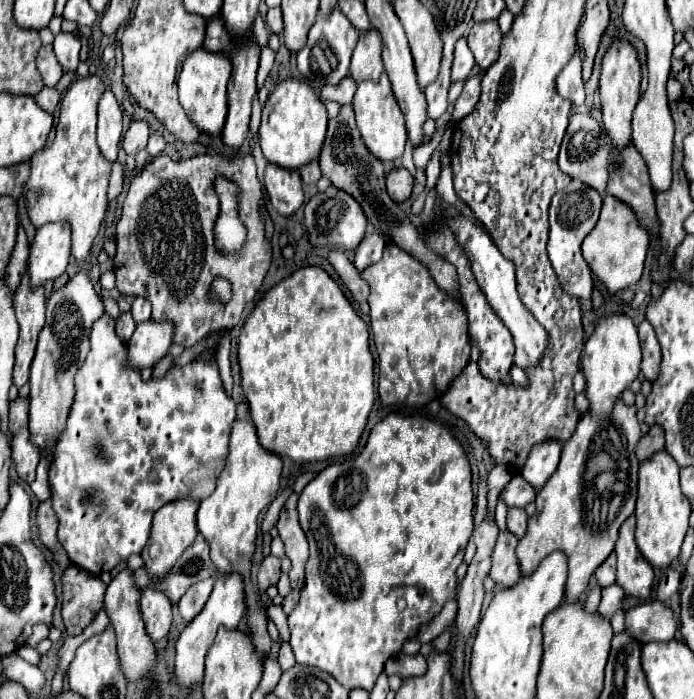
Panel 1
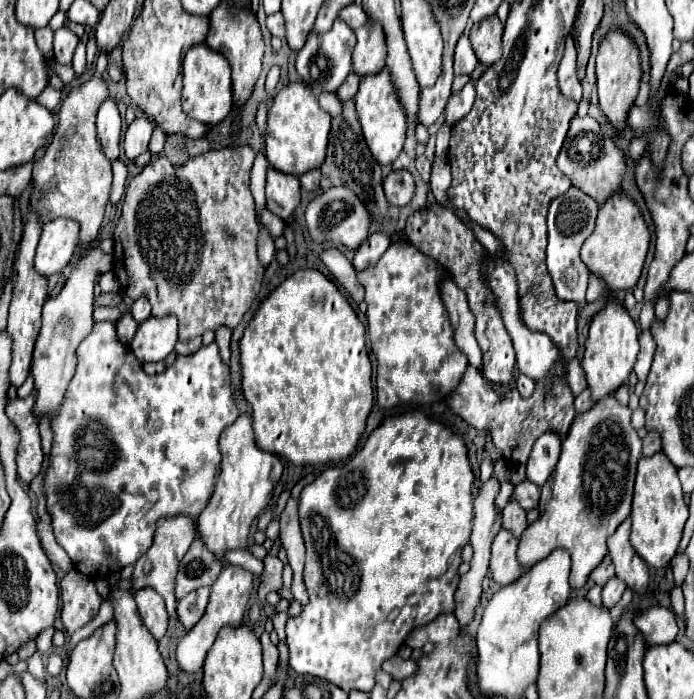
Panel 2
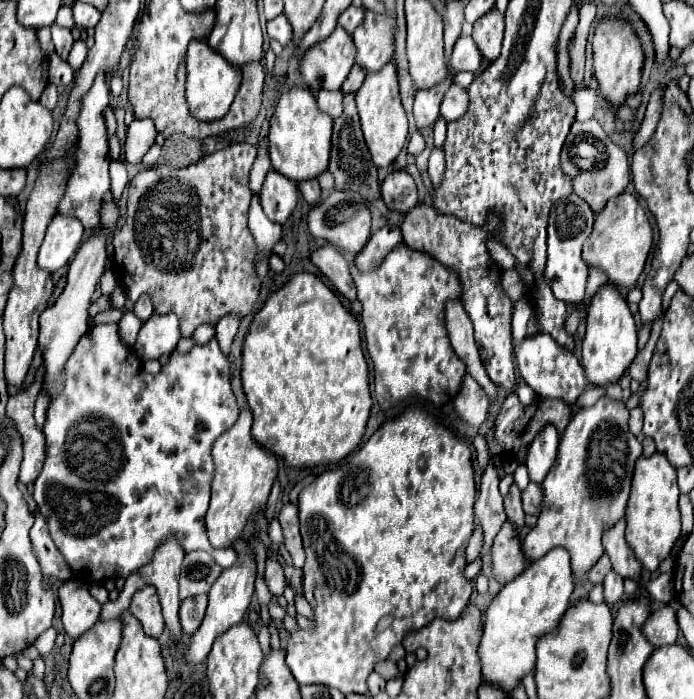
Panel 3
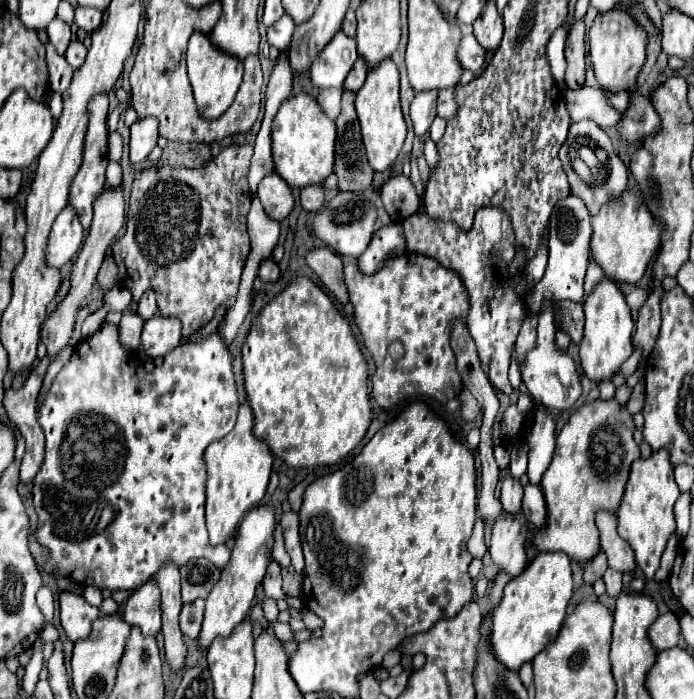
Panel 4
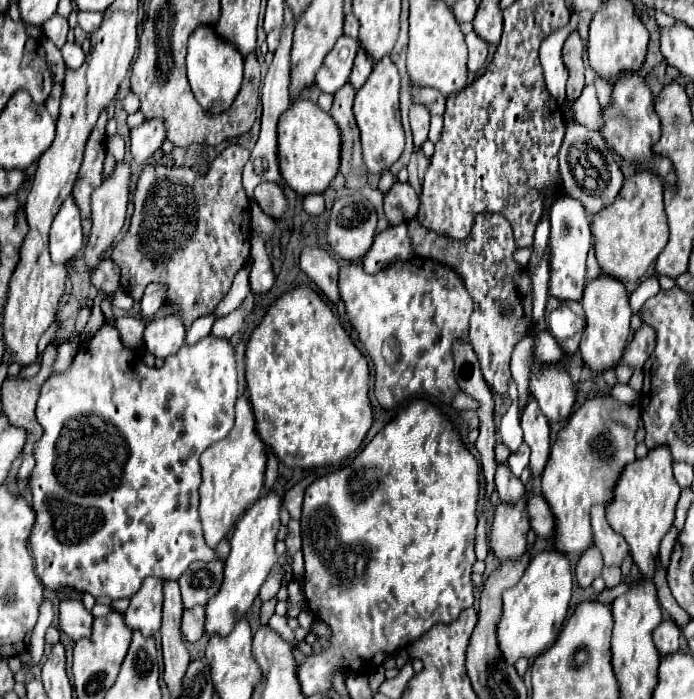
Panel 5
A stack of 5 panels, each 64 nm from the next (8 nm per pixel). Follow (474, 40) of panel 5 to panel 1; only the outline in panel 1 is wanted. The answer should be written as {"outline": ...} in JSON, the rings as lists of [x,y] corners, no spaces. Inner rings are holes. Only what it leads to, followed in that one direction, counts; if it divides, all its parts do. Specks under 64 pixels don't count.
{"outline":[[[460,38],[456,42],[454,50],[454,64],[452,64],[452,80],[466,80],[470,76],[470,70],[474,68],[474,54],[466,44],[466,38]]]}

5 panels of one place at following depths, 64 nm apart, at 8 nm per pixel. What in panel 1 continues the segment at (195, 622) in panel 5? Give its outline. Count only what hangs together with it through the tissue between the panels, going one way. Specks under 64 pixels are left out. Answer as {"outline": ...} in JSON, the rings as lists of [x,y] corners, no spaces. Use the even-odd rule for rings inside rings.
{"outline":[[[204,580],[200,584],[194,584],[178,602],[178,610],[180,610],[180,616],[186,620],[186,622],[192,622],[198,612],[202,612],[210,592],[212,592],[212,584],[214,580]]]}

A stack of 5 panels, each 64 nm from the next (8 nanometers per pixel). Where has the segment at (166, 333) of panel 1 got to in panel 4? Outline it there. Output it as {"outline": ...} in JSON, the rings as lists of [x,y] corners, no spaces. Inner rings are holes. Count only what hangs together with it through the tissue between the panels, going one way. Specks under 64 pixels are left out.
{"outline":[[[152,316],[144,322],[140,350],[150,358],[160,358],[180,346],[182,324],[174,316]]]}

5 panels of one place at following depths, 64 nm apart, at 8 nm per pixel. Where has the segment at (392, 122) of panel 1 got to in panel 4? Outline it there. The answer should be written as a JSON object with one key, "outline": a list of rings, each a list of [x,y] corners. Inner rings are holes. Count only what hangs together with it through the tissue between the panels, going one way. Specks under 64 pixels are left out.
{"outline":[[[386,58],[370,70],[364,86],[356,92],[356,112],[362,126],[362,142],[366,148],[368,164],[374,172],[384,172],[394,164],[406,138],[406,122],[402,118],[398,100],[398,78],[400,76],[396,64],[390,58]]]}

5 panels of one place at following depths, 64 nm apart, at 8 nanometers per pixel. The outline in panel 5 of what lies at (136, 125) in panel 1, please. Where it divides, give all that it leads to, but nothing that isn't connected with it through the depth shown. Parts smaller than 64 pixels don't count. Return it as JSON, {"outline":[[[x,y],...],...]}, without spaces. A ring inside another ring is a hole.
{"outline":[[[162,118],[146,120],[142,126],[132,130],[132,158],[136,164],[144,164],[156,150],[162,148],[166,140],[166,122]]]}

